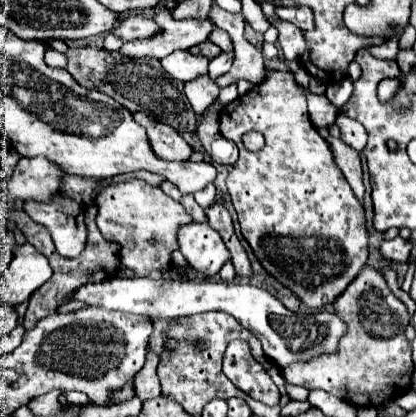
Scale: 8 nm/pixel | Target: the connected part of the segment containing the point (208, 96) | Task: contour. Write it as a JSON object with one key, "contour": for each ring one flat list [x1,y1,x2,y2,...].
{"contour":[[199,76,195,80,189,80,185,82,185,96,187,100,191,102,195,114,201,114,205,112,213,102,215,98,219,96,219,86,209,80,207,76]]}

